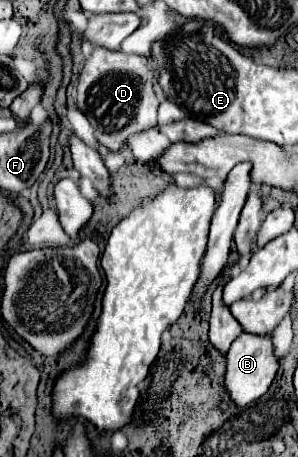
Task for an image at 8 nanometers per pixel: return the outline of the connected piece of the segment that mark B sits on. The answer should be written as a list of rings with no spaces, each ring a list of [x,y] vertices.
[[[245,330],[235,338],[227,352],[227,376],[225,386],[231,394],[231,400],[237,402],[237,406],[247,406],[255,398],[263,396],[267,388],[271,386],[275,374],[279,370],[279,356],[275,354],[271,336],[259,336],[259,334],[247,334]]]

